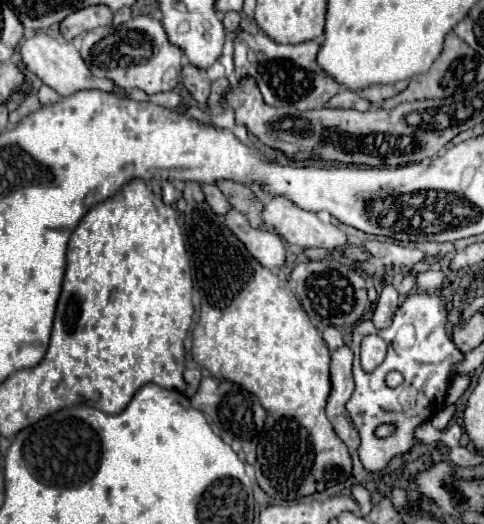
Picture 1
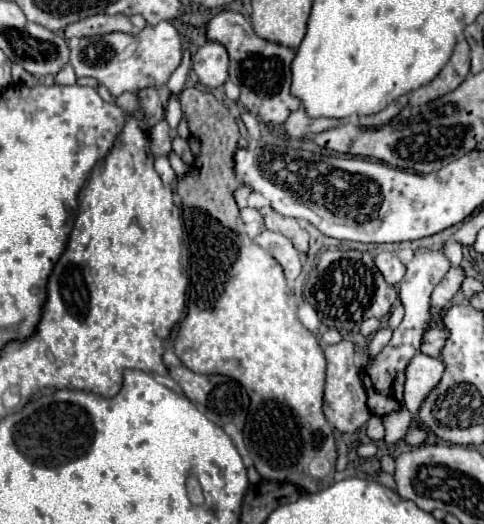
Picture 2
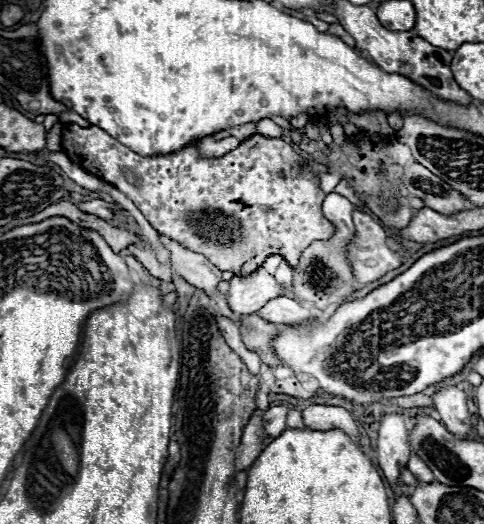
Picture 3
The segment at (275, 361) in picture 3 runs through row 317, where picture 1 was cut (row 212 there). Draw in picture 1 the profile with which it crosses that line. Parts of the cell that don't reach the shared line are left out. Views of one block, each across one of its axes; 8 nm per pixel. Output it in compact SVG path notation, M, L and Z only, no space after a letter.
M216 182L216 186L222 190L226 200L232 204L234 210L246 214L248 222L258 228L262 224L260 220L260 210L262 210L262 200L254 198L248 186L240 186L240 182Z

